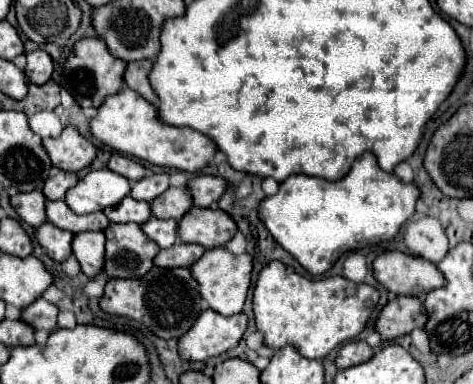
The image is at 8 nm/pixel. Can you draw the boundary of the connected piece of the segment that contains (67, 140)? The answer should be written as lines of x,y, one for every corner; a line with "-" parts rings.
71,125
65,127
59,137
43,139
43,147
47,149
53,165
65,171
81,171
97,157
97,147
91,139
83,137
79,129

